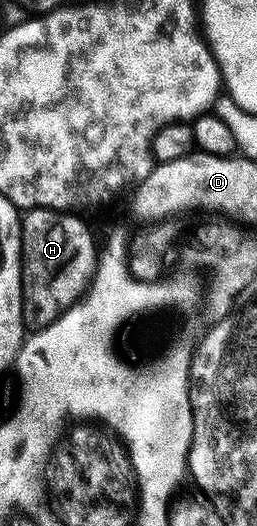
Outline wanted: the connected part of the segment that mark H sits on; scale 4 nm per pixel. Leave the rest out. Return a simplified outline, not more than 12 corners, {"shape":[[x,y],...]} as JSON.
{"shape":[[81,215],[22,220],[22,322],[83,295],[96,247]]}

